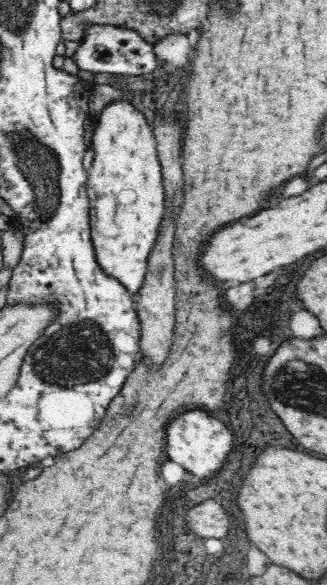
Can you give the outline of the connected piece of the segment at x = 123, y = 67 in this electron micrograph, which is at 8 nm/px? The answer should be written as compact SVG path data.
M95 26L88 32L88 36L79 44L76 52L71 56L78 70L86 72L106 72L112 74L148 74L158 66L157 54L153 45L145 42L139 34L125 28L112 26Z

